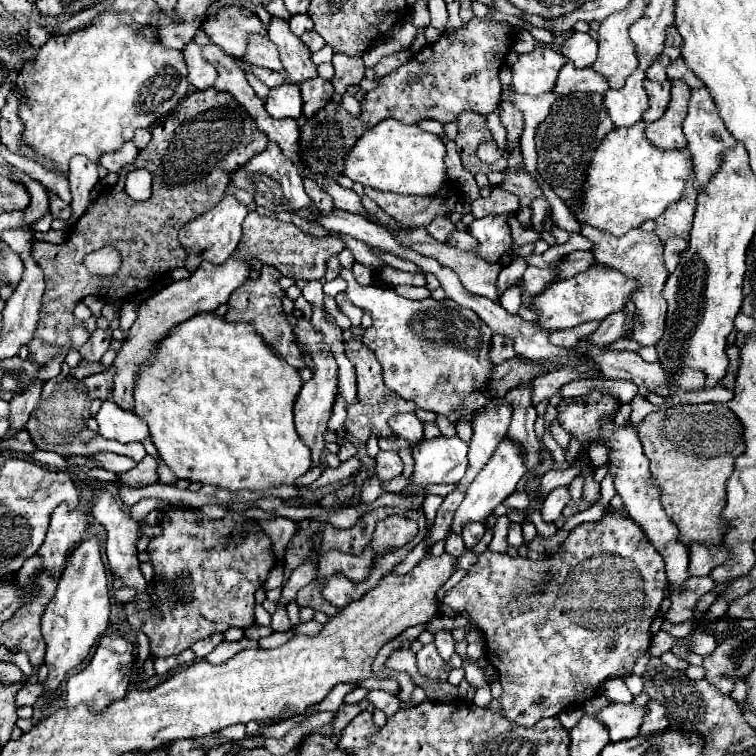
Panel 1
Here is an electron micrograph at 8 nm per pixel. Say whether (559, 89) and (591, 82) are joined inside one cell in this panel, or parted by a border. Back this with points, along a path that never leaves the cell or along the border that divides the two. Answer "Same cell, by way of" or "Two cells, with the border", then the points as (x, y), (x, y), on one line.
Same cell, by way of (580, 75)

